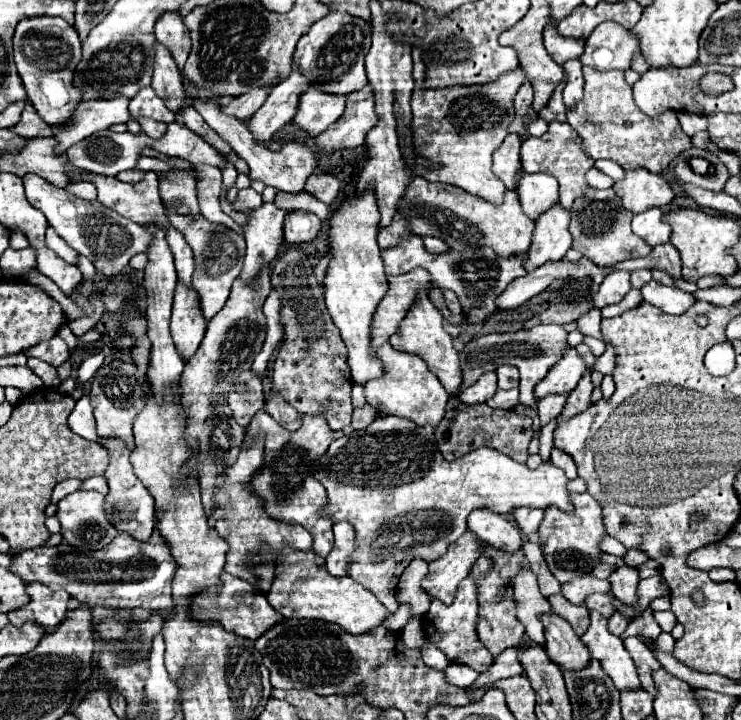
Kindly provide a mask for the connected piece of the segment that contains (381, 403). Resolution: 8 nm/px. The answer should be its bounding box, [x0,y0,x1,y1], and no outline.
[364,343,448,427]

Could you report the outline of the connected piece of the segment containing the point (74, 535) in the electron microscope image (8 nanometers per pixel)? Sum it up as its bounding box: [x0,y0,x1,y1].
[56,491,116,549]

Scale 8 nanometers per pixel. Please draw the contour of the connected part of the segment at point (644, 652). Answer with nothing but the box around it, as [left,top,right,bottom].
[624,637,660,695]

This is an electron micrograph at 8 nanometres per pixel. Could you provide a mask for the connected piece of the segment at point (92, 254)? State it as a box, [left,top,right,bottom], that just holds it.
[24,175,152,277]

